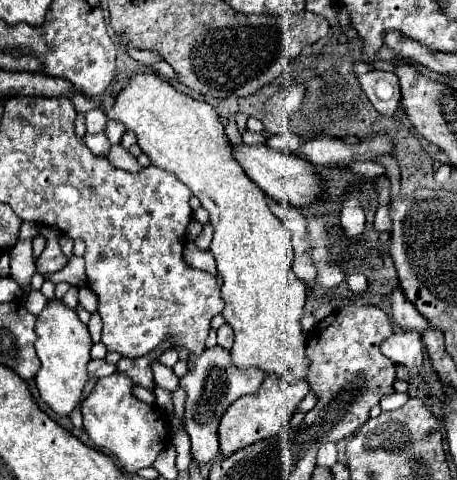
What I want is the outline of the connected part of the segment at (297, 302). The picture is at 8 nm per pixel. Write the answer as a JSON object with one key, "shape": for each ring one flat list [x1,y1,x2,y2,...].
{"shape":[[137,74,129,78,127,86,119,92,115,100,115,106,107,114,113,120,121,120,127,130,135,132,137,142,141,150,149,156,151,164,157,168,165,168,167,172,175,172,177,180,181,180,209,212,211,226,215,228,209,250,213,252,217,270,223,278,223,318,235,334,235,344,231,350,233,364,237,368,259,368,265,374,275,374,288,383,305,380,309,358,305,352,305,338,299,326,299,316,303,314,307,290,293,272,293,248,289,240,289,230,277,216,271,214,265,192,253,180,249,180,239,162,235,162,217,112,207,102,199,102,187,94,177,92,155,74]]}

